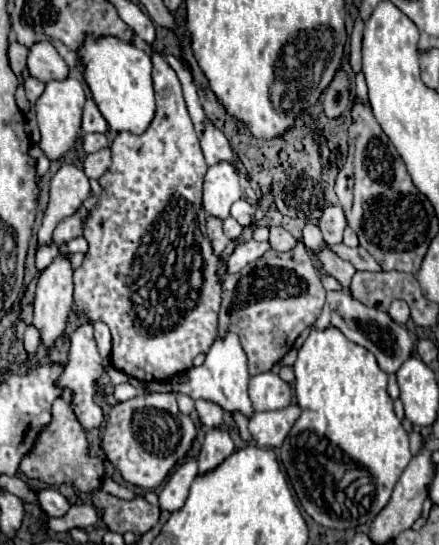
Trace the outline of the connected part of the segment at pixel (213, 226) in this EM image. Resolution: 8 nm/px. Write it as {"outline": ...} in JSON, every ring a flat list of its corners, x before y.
{"outline":[[208,218,208,238,212,242,212,250,216,256,222,254,222,250,226,248,226,244,230,242,224,232,222,232,222,222,216,218]]}

